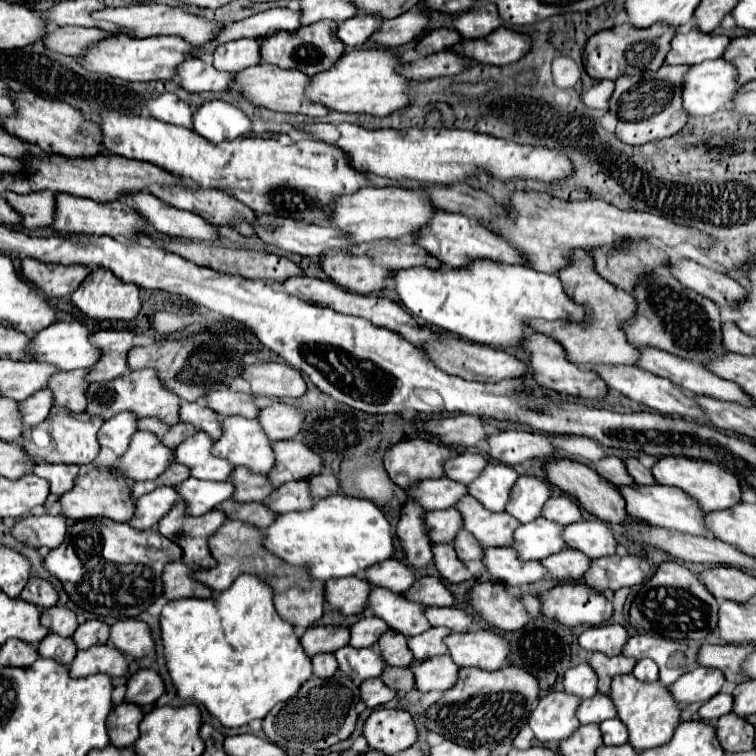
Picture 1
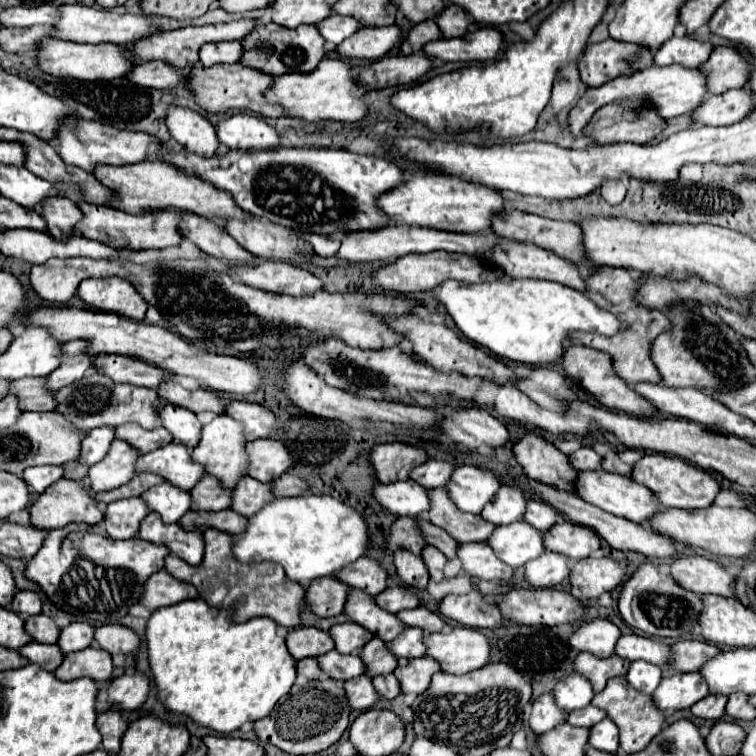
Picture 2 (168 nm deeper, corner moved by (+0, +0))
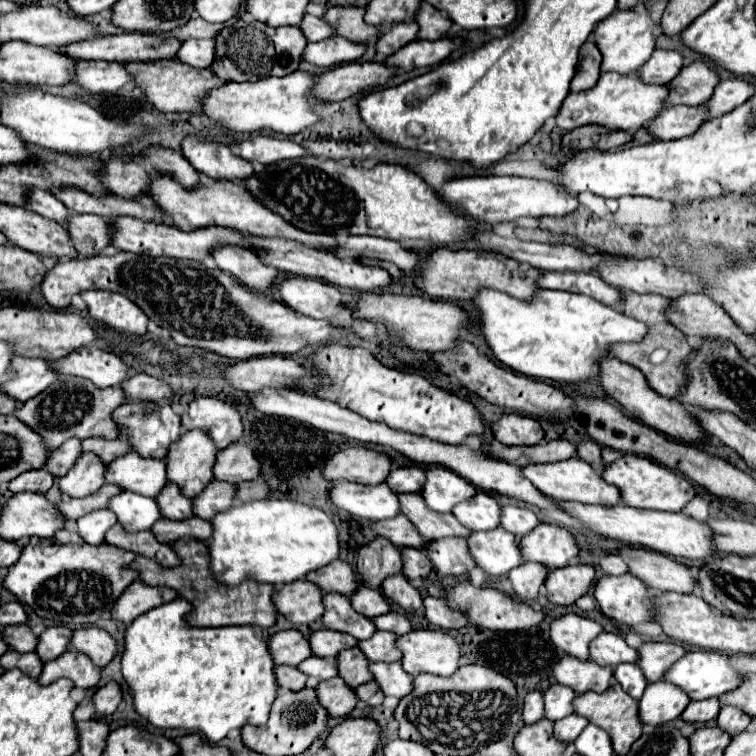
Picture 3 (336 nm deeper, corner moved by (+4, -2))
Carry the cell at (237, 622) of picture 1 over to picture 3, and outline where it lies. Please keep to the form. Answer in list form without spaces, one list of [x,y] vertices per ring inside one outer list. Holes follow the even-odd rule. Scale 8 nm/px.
[[[175,598],[141,614],[125,630],[121,674],[129,686],[137,714],[149,720],[155,728],[191,730],[205,736],[209,742],[219,742],[229,734],[229,730],[243,728],[245,724],[265,724],[271,704],[277,696],[277,684],[273,676],[275,664],[267,650],[267,642],[255,638],[253,626],[189,626],[185,622],[187,612],[191,612],[191,604],[187,600]]]

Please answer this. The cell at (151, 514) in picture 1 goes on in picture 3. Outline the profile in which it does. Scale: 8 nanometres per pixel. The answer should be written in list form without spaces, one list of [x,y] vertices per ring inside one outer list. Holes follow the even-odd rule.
[[[107,508],[95,510],[77,520],[77,534],[87,544],[103,544],[103,536],[113,524],[115,524],[115,514],[111,510]]]

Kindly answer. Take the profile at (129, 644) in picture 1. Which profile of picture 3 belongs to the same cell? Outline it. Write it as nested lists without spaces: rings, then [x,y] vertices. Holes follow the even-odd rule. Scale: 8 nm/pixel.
[[[95,626],[75,630],[71,636],[71,648],[87,654],[97,668],[107,666],[117,652],[115,640],[105,630]]]

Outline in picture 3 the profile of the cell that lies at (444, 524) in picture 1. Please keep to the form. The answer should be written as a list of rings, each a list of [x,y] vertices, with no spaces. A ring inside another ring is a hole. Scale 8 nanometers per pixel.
[[[375,538],[357,554],[357,574],[361,582],[381,588],[387,576],[401,572],[401,552],[387,538]]]

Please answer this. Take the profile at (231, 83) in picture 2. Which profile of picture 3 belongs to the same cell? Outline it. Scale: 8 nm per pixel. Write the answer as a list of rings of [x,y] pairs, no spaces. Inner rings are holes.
[[[159,60],[159,64],[125,64],[125,68],[127,68],[127,72],[131,72],[135,76],[135,86],[141,88],[145,98],[161,112],[199,114],[205,92],[225,84],[211,72],[211,68],[199,70],[199,68],[187,66],[179,60]]]

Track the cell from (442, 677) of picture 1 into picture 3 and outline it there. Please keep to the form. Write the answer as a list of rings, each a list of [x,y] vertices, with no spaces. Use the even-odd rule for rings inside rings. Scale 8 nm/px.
[[[399,662],[391,664],[369,664],[369,672],[373,674],[373,680],[381,688],[385,696],[403,698],[413,688],[413,676],[403,672]]]

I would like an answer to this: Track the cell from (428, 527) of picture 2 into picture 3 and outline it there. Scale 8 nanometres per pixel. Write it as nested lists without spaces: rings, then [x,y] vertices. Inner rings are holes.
[[[403,514],[395,516],[395,518],[371,522],[369,528],[371,528],[377,536],[383,536],[383,538],[391,540],[397,548],[401,548],[401,546],[425,548],[425,544],[429,544]]]

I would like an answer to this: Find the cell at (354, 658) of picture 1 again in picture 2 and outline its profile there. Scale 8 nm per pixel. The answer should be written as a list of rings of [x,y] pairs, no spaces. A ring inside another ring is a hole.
[[[331,650],[323,656],[317,658],[319,666],[323,668],[323,672],[329,678],[335,680],[351,680],[363,674],[363,662],[359,658],[359,654],[339,654],[337,650]]]

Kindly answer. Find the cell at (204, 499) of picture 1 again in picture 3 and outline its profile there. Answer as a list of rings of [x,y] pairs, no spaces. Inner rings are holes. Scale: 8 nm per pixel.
[[[121,492],[115,494],[107,508],[115,512],[117,522],[123,526],[125,532],[137,532],[137,530],[149,530],[161,516],[159,508],[153,498],[139,496],[133,492]]]

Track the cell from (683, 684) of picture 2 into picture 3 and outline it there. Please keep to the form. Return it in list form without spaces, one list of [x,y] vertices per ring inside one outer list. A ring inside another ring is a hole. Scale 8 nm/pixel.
[[[659,680],[645,688],[639,700],[639,716],[643,724],[659,726],[679,718],[687,704],[689,696],[681,688]]]

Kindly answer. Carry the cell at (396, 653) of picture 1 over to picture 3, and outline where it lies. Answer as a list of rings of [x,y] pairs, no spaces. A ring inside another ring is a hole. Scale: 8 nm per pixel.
[[[347,648],[347,650],[339,652],[337,664],[339,664],[339,676],[353,690],[357,686],[373,680],[371,672],[367,668],[369,660],[365,660],[365,656],[363,656],[363,652],[359,648]]]

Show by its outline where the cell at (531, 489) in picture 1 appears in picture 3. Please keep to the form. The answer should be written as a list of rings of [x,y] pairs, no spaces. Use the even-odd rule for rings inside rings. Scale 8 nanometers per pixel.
[[[477,492],[471,500],[457,504],[451,512],[471,532],[493,530],[499,526],[499,518],[501,518],[501,506],[493,496],[485,492]]]

